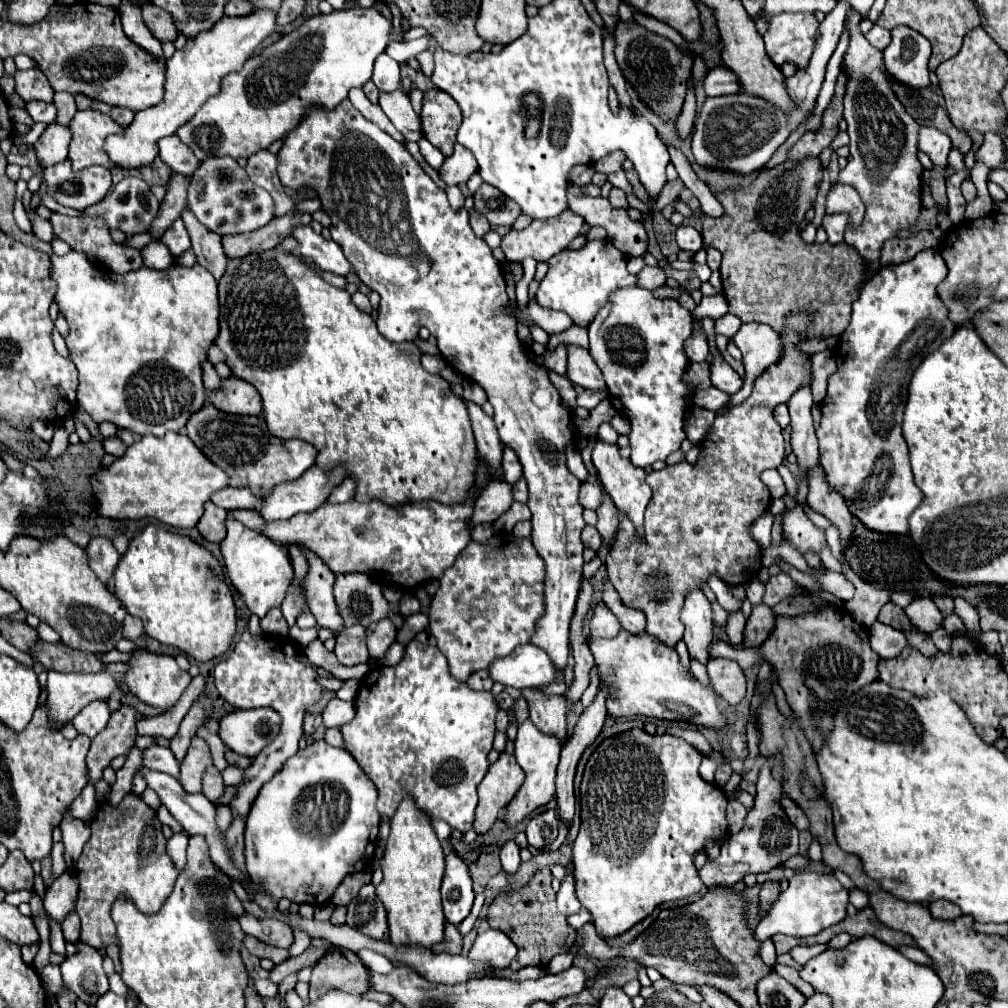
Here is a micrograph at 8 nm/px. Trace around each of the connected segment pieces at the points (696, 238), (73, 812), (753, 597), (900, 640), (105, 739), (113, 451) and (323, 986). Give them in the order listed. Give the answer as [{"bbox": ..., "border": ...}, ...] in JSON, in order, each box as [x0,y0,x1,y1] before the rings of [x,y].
[{"bbox":[676,225,702,251],"border":[[[680,225],[678,231],[676,231],[676,241],[678,241],[678,247],[680,249],[686,249],[686,251],[700,251],[702,249],[702,235],[698,229],[694,227],[688,227],[688,225]]]},{"bbox":[66,785,98,821],"border":[[[86,785],[80,793],[78,799],[74,799],[68,807],[66,807],[66,815],[70,815],[72,819],[80,819],[80,821],[92,821],[94,813],[98,809],[98,803],[94,799],[94,785]]]},{"bbox":[745,579,765,606],"border":[[[754,579],[745,585],[746,598],[750,601],[752,606],[762,603],[762,597],[765,592],[765,586],[759,582],[758,579]]]},{"bbox":[870,621,908,659],"border":[[[876,621],[870,627],[870,645],[882,659],[892,659],[908,645],[908,639],[902,631]]]},{"bbox":[86,705,136,781],"border":[[[122,705],[108,721],[106,729],[100,731],[90,745],[86,765],[88,765],[88,781],[100,781],[104,767],[118,755],[128,753],[134,747],[136,737],[136,709]]]},{"bbox":[104,435,126,457],"border":[[[114,435],[114,437],[108,437],[108,439],[104,439],[104,451],[106,453],[110,453],[110,455],[114,455],[114,457],[122,457],[124,455],[124,451],[126,451],[126,445]]]},{"bbox":[310,949,368,1001],"border":[[[332,949],[314,967],[310,977],[310,1001],[320,999],[330,989],[362,995],[368,989],[368,969],[354,953]]]}]

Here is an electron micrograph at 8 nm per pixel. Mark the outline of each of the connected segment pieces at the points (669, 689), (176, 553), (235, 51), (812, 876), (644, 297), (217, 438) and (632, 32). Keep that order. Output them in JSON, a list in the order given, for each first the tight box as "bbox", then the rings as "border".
[{"bbox":[588,629,726,729],"border":[[[622,629],[614,639],[588,639],[588,647],[600,675],[598,691],[608,689],[606,709],[610,717],[618,719],[642,715],[650,719],[688,721],[716,729],[726,727],[726,715],[718,709],[714,689],[702,687],[694,675],[680,665],[676,649],[656,641],[656,637],[648,635],[646,631],[632,635]]]},{"bbox":[116,525,236,661],"border":[[[148,525],[130,541],[116,573],[116,597],[134,617],[140,617],[148,637],[186,651],[196,661],[224,655],[236,633],[236,607],[220,563],[198,543]]]},{"bbox":[104,9,276,169],"border":[[[258,9],[254,11],[252,15],[246,15],[246,17],[224,17],[222,21],[218,21],[218,25],[214,29],[210,29],[208,33],[200,33],[198,37],[194,39],[188,39],[184,49],[182,51],[176,51],[172,59],[166,61],[166,81],[164,81],[164,99],[154,105],[154,107],[148,107],[140,113],[134,115],[134,121],[124,127],[122,133],[118,135],[108,135],[106,143],[104,143],[104,151],[108,153],[110,161],[120,167],[120,169],[142,169],[142,167],[148,167],[152,165],[152,161],[158,157],[158,141],[166,135],[174,135],[176,129],[180,125],[184,125],[186,121],[190,121],[194,117],[194,113],[200,109],[200,105],[210,97],[210,95],[216,95],[218,89],[220,89],[220,81],[222,77],[226,77],[228,73],[232,71],[240,71],[244,61],[254,55],[254,49],[268,37],[276,31],[276,13],[270,11],[270,9]]]},{"bbox":[754,869,848,941],"border":[[[810,869],[798,871],[792,879],[786,891],[780,893],[778,901],[772,905],[770,913],[758,923],[754,929],[756,941],[766,941],[776,933],[790,935],[790,937],[810,937],[820,933],[822,929],[840,923],[846,917],[846,905],[848,905],[848,891],[840,885],[840,881],[830,873],[814,873]]]},{"bbox":[588,287,692,467],"border":[[[624,287],[624,289],[616,289],[608,295],[608,303],[596,313],[594,321],[590,323],[588,327],[588,335],[590,335],[590,355],[594,357],[594,361],[598,363],[602,375],[604,375],[604,381],[606,381],[606,387],[608,387],[608,393],[610,393],[610,401],[614,405],[614,409],[618,413],[622,413],[624,417],[628,417],[630,425],[632,425],[632,431],[630,431],[630,447],[632,447],[632,455],[630,455],[630,461],[638,467],[648,467],[656,461],[666,461],[666,457],[680,449],[680,443],[686,439],[684,435],[684,415],[686,415],[686,403],[688,399],[692,397],[692,389],[684,383],[682,375],[688,367],[688,359],[686,359],[686,353],[684,353],[684,341],[686,337],[692,333],[692,317],[690,317],[690,311],[684,309],[678,301],[674,299],[656,299],[648,289],[640,289],[640,287]]]},{"bbox":[188,403,316,493],"border":[[[206,403],[206,407],[192,415],[188,421],[188,431],[196,447],[200,447],[214,465],[226,471],[230,477],[228,485],[250,487],[254,493],[270,493],[272,487],[298,479],[316,461],[316,449],[306,441],[282,441],[272,437],[266,429],[264,417],[228,415],[216,409],[212,403]]]},{"bbox":[614,21,694,119],"border":[[[620,21],[614,31],[614,39],[616,39],[614,55],[618,67],[622,69],[624,79],[634,87],[638,97],[650,107],[652,113],[664,119],[676,119],[682,111],[682,103],[686,97],[686,81],[692,73],[694,57],[686,57],[670,39],[648,31],[636,21],[632,23]]]}]

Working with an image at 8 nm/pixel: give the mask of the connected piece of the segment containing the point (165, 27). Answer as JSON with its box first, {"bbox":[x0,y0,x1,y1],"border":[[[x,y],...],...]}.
{"bbox":[142,3,178,41],"border":[[[144,3],[142,5],[142,19],[148,25],[148,29],[152,31],[152,35],[160,41],[174,41],[178,37],[176,33],[176,25],[172,21],[172,17],[168,17],[166,13],[162,13],[160,7],[152,5],[152,3]]]}

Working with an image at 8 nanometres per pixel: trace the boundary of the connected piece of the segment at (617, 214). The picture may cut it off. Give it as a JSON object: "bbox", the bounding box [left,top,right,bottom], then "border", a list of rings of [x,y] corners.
{"bbox":[566,185,648,257],"border":[[[576,185],[566,187],[566,199],[568,209],[582,215],[588,225],[604,227],[612,245],[626,257],[638,257],[646,251],[648,235],[644,225],[630,219],[624,209],[614,209],[608,199],[582,195]]]}

